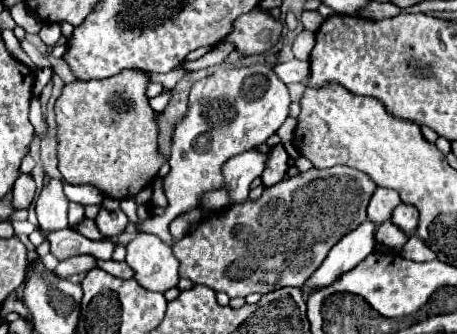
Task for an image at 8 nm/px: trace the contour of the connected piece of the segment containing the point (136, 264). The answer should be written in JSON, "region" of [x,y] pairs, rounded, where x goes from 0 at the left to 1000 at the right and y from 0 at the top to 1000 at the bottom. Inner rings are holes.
{"region":[[[300,701],[300,713],[278,731],[274,784],[295,814],[291,838],[330,874],[361,874],[370,862],[383,862],[392,844],[392,778],[379,766],[374,743],[339,701]]]}

